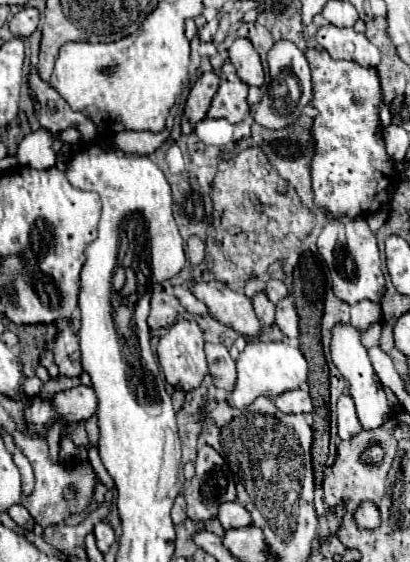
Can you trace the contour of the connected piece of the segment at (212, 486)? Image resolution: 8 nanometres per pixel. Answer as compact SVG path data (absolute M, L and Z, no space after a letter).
M202 438L198 440L198 458L194 464L196 474L184 494L188 504L188 518L206 522L218 514L218 506L222 502L236 500L236 488L224 458Z

